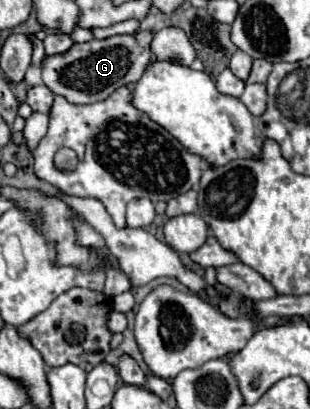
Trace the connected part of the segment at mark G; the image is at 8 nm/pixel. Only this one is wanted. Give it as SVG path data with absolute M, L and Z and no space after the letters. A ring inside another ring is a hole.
M137 31L135 35L113 35L109 39L91 39L87 43L75 43L73 49L69 49L69 53L61 53L61 55L45 55L41 61L41 69L43 69L43 83L55 93L55 95L63 95L67 97L71 103L77 105L85 105L85 103L95 103L95 101L103 101L109 97L109 93L113 93L113 89L119 89L121 85L133 85L135 81L139 81L139 77L145 73L149 61L151 61L151 33L147 31Z

